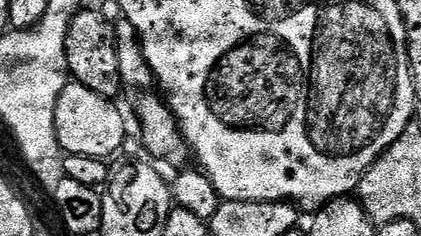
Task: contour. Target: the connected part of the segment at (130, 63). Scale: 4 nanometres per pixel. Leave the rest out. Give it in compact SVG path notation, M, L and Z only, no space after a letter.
M122 16L115 19L114 29L121 87L125 91L144 90L133 100L132 106L136 109L137 120L140 121L140 138L144 141L145 148L157 158L157 160L155 159L157 163L165 162L168 166L176 166L175 168L187 167L190 162L190 151L188 142L184 139L184 133L180 131L180 123L172 115L172 109L168 107L167 101L159 93L151 94L148 91L150 88L153 89L154 79L152 69L149 68L148 61L144 58L142 44L136 29L130 24L130 20L126 20Z

